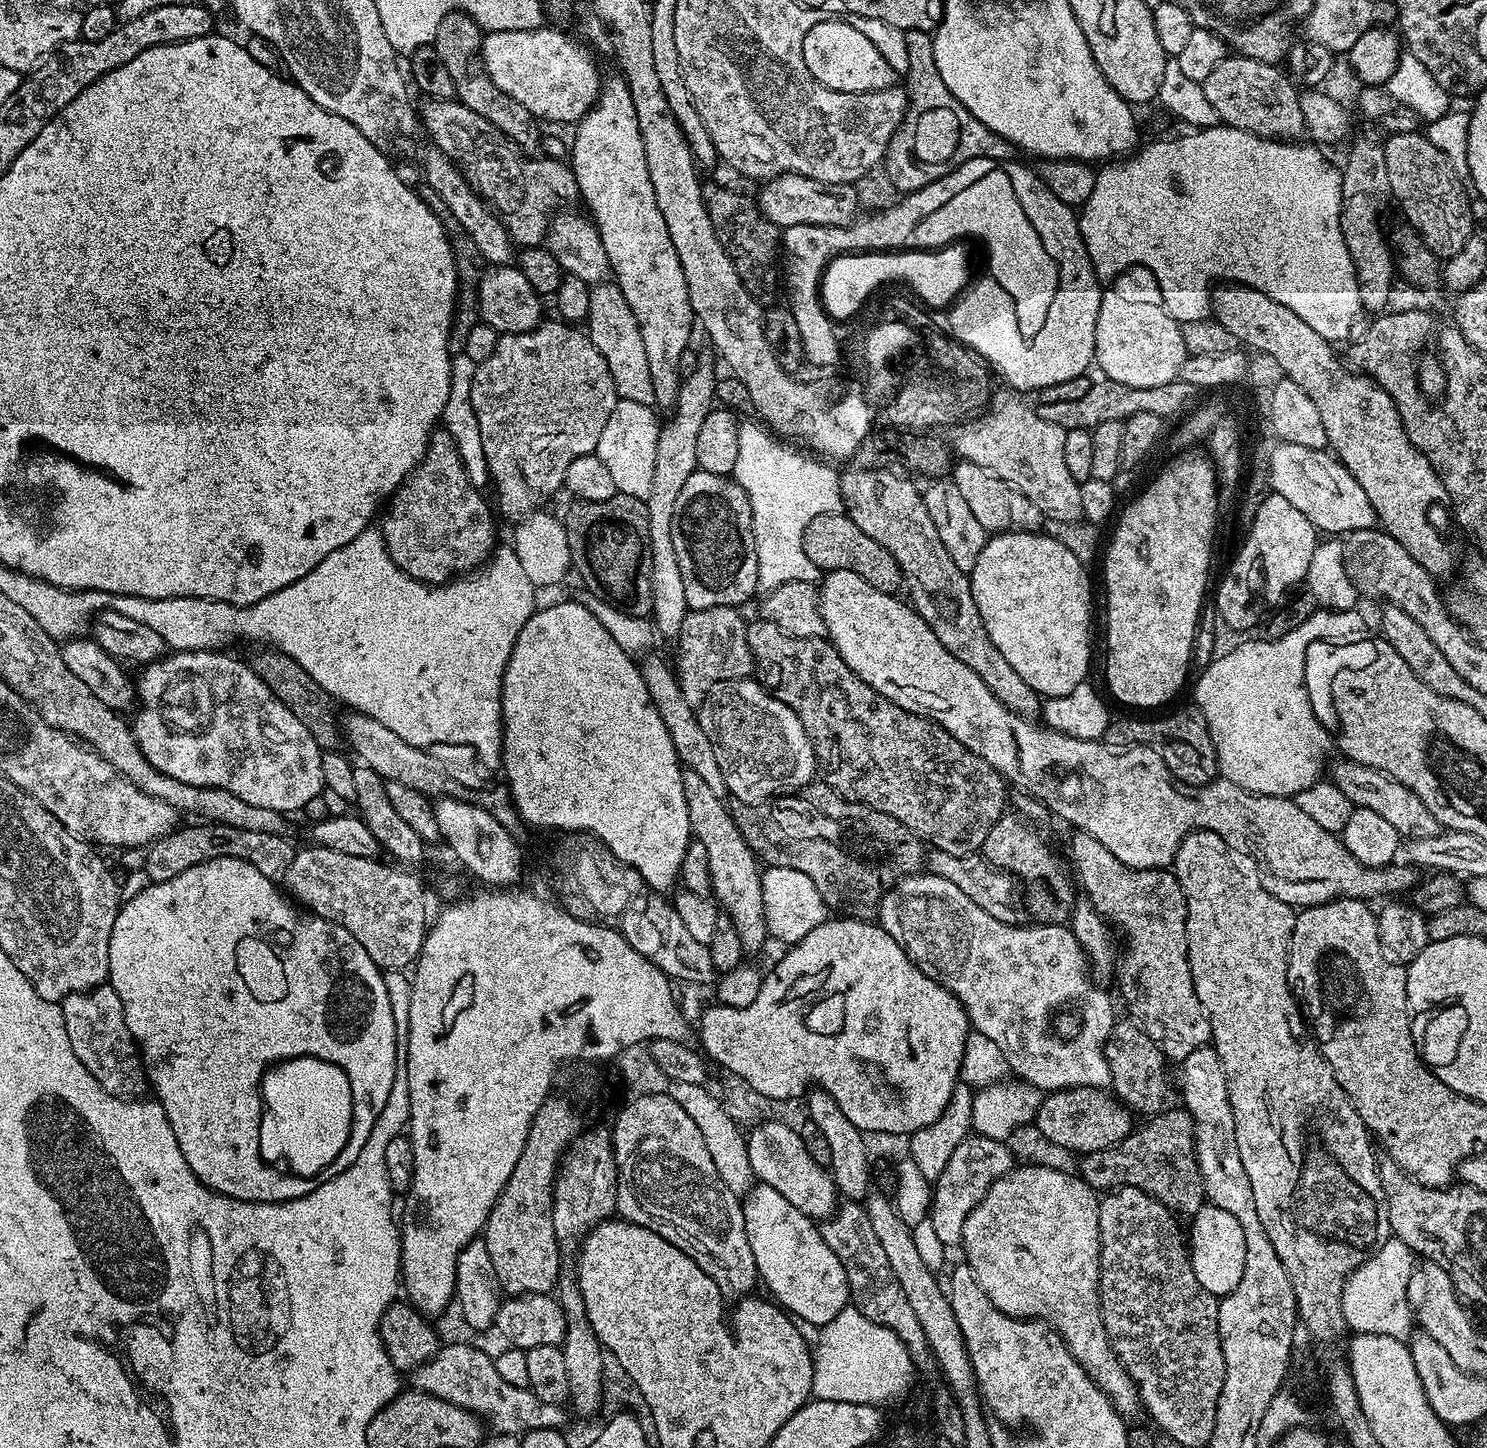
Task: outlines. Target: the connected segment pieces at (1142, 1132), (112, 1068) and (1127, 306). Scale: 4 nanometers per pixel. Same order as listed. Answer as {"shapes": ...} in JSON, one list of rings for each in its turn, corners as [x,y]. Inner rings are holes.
{"shapes":[[[[1172,1106],[1160,1115],[1151,1117],[1145,1124],[1148,1124],[1145,1128],[1137,1127],[1124,1140],[1109,1148],[1084,1154],[1080,1160],[1079,1175],[1093,1190],[1137,1188],[1170,1210],[1177,1210],[1187,1202],[1188,1191],[1192,1183],[1198,1180],[1196,1130],[1192,1115],[1183,1106]],[[1160,1166],[1166,1166],[1166,1176],[1156,1174]]],[[[105,982],[88,992],[70,994],[64,1000],[59,1001],[59,1005],[62,1018],[66,1022],[66,1035],[70,1037],[70,1046],[74,1049],[74,1054],[78,1054],[78,1062],[82,1062],[82,1066],[86,1066],[86,1070],[94,1074],[94,1078],[98,1078],[98,1086],[102,1086],[102,1090],[106,1090],[111,1096],[143,1097],[150,1088],[148,1073],[144,1070],[144,1058],[135,1038],[126,1026],[122,998],[118,998],[111,984]]],[[[1135,267],[1127,268],[1120,276],[1111,281],[1103,289],[1100,298],[1100,309],[1098,310],[1098,322],[1096,323],[1096,358],[1094,361],[1095,367],[1101,368],[1103,375],[1107,379],[1114,382],[1122,382],[1126,386],[1142,386],[1143,388],[1149,388],[1150,386],[1166,386],[1166,382],[1177,379],[1180,371],[1183,368],[1183,362],[1189,356],[1189,352],[1186,350],[1186,342],[1182,338],[1182,325],[1179,320],[1175,320],[1168,312],[1168,308],[1164,305],[1164,299],[1162,298],[1162,290],[1158,286],[1158,282],[1154,278],[1154,274],[1149,268]]]]}

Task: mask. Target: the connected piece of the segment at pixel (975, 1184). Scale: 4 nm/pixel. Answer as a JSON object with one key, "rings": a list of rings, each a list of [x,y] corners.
{"rings":[[[970,1134],[950,1154],[950,1162],[946,1162],[946,1170],[935,1181],[932,1190],[932,1202],[930,1205],[930,1218],[934,1222],[934,1231],[938,1233],[938,1242],[944,1244],[945,1249],[959,1245],[962,1241],[962,1230],[966,1226],[966,1218],[978,1202],[990,1190],[990,1186],[999,1176],[1005,1176],[1012,1171],[1014,1152],[1008,1149],[1009,1145],[1003,1140],[991,1140],[979,1134]]]}

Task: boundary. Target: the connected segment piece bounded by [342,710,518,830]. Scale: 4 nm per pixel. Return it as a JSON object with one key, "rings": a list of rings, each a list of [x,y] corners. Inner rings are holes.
{"rings":[[[352,710],[342,720],[342,736],[350,747],[356,751],[355,759],[359,763],[370,766],[386,782],[402,782],[402,786],[410,786],[410,790],[418,790],[429,798],[452,796],[455,800],[470,800],[493,812],[505,826],[512,830],[518,824],[518,817],[510,803],[507,787],[491,788],[484,784],[484,776],[480,773],[482,764],[465,744],[435,744],[429,748],[410,746],[410,742],[402,742],[394,730],[382,726],[374,718]]]}

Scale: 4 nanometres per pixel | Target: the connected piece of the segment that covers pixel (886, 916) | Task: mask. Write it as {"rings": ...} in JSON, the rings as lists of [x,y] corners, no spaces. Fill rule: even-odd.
{"rings":[[[917,874],[915,876],[906,876],[899,880],[897,884],[888,891],[880,900],[880,910],[878,913],[878,923],[890,934],[890,938],[894,938],[894,942],[898,942],[898,946],[902,946],[902,950],[906,950],[906,954],[914,961],[922,970],[922,974],[926,974],[934,982],[941,984],[946,990],[950,990],[950,994],[954,994],[958,998],[958,1002],[962,1002],[962,1006],[968,1012],[968,1023],[975,1031],[986,1034],[986,1038],[991,1038],[994,1042],[998,1042],[998,1046],[1004,1052],[1004,1057],[1008,1059],[1009,1069],[1019,1079],[1027,1084],[1033,1084],[1041,1090],[1057,1090],[1065,1088],[1078,1087],[1096,1087],[1107,1089],[1111,1085],[1110,1066],[1106,1062],[1106,1054],[1104,1053],[1104,1043],[1110,1038],[1110,1030],[1115,1026],[1118,1019],[1118,1013],[1112,1009],[1112,1000],[1103,992],[1100,987],[1094,983],[1093,977],[1090,975],[1090,965],[1087,956],[1084,955],[1082,946],[1078,942],[1078,938],[1072,933],[1071,927],[1064,924],[1042,924],[1037,923],[1036,928],[1028,928],[1029,926],[1017,926],[1007,924],[1006,922],[998,922],[998,918],[990,918],[990,914],[986,914],[986,910],[982,910],[982,906],[977,904],[970,898],[966,898],[966,894],[962,894],[962,890],[958,890],[958,886],[954,886],[954,882],[946,882],[946,878],[938,878],[931,874]],[[1063,1004],[1080,1004],[1080,1033],[1073,1040],[1059,1040],[1052,1033],[1052,1016],[1051,1012],[1055,1008],[1060,1008]]]}

